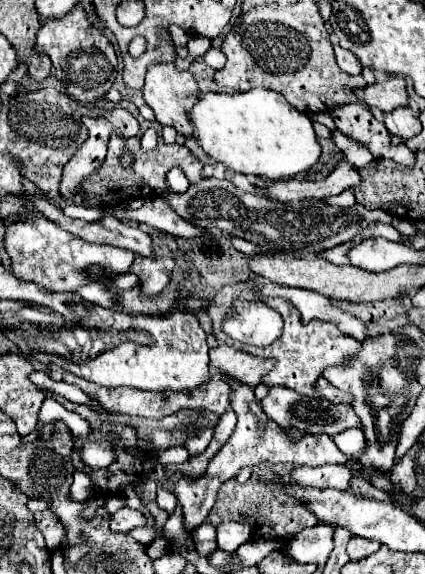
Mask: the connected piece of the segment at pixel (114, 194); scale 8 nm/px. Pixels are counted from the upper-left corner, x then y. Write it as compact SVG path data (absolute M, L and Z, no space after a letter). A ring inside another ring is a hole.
M140 135L130 137L130 139L122 139L122 137L112 137L110 145L108 145L107 155L102 166L90 177L84 179L84 183L80 183L80 187L88 189L88 207L94 205L102 205L106 209L116 207L118 203L126 203L132 197L148 197L148 195L166 195L166 173L172 167L180 167L184 171L184 175L188 177L190 183L200 181L200 171L202 171L202 161L198 161L182 143L164 143L162 139L158 141L158 147L152 151L142 151L140 147ZM128 151L132 155L132 169L122 169L120 167L120 157L122 153Z

